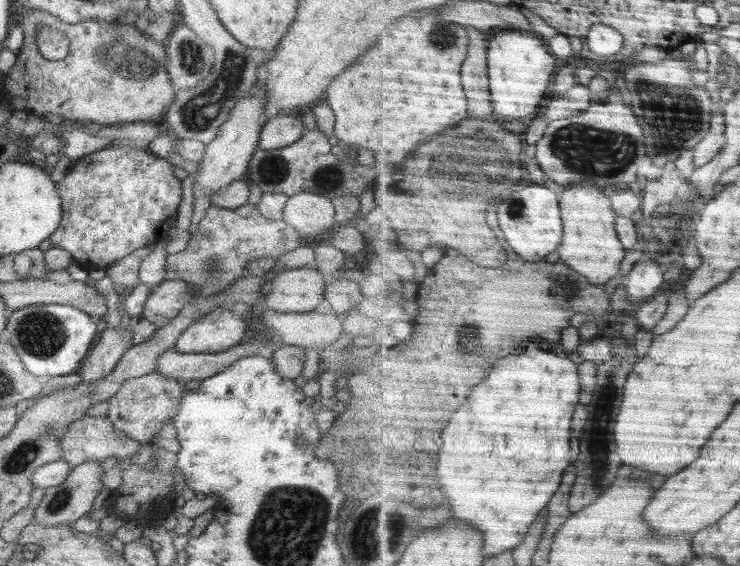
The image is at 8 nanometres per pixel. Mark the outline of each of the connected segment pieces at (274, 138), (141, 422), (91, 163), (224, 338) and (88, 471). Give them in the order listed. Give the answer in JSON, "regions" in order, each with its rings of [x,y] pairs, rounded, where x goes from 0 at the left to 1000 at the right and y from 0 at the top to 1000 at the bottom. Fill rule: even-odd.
{"regions":[[[[399,200],[376,201],[354,224],[349,261],[368,265],[397,254],[405,247],[412,228],[411,217]]],[[[208,657],[184,668],[174,668],[162,680],[159,693],[145,707],[149,746],[159,763],[165,763],[188,783],[204,783],[208,770],[219,760],[219,753],[232,747],[238,728],[243,724],[246,696],[253,693],[250,675],[222,668]]],[[[146,256],[139,263],[100,281],[91,307],[74,325],[82,355],[84,380],[78,405],[66,424],[69,435],[92,445],[116,481],[145,473],[178,445],[220,429],[238,398],[242,360],[247,352],[245,318],[234,307],[235,290],[195,263]]],[[[289,546],[257,572],[238,599],[235,618],[246,625],[292,625],[319,611],[331,588],[331,569],[319,562],[311,546]]],[[[120,816],[104,822],[96,827],[89,848],[78,859],[61,862],[61,873],[46,892],[46,920],[54,929],[78,929],[78,926],[99,926],[105,915],[111,915],[114,908],[119,908],[124,901],[127,880],[132,875],[141,859],[136,850],[139,837],[135,829],[135,818]]]]}

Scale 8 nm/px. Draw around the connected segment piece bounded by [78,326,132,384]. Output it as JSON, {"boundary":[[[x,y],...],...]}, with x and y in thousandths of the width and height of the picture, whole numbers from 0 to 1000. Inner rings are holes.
{"boundary":[[[165,576],[145,581],[135,594],[135,602],[120,618],[109,641],[105,659],[111,677],[127,678],[146,664],[154,654],[168,622],[178,611],[178,592]]]}

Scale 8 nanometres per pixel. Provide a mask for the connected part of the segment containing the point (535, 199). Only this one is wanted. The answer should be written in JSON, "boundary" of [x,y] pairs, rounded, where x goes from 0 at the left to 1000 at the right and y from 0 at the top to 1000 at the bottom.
{"boundary":[[[719,325],[708,329],[711,336],[695,339],[678,364],[673,369],[673,382],[681,413],[692,438],[708,452],[711,459],[730,463],[741,449],[751,445],[759,431],[762,420],[764,396],[761,389],[761,371],[757,367],[754,343],[743,336],[739,327]]]}

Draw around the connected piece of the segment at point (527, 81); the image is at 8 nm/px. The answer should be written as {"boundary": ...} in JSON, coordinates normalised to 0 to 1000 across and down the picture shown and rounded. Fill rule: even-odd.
{"boundary":[[[689,51],[681,60],[673,58],[662,74],[662,159],[665,180],[673,205],[689,210],[723,208],[741,177],[741,157],[759,110],[745,92],[741,72],[722,64],[720,55]]]}

